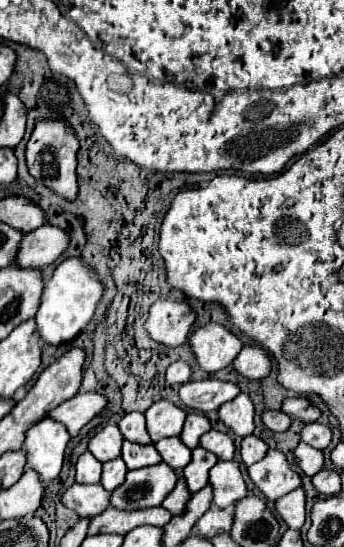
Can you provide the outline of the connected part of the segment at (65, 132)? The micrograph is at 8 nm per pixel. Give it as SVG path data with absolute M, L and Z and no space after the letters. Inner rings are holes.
M49 117L49 119L39 119L31 139L27 143L27 167L29 173L35 179L43 179L43 183L53 189L57 195L65 197L67 201L75 199L77 195L77 135L73 129L69 129L69 123L63 117Z

